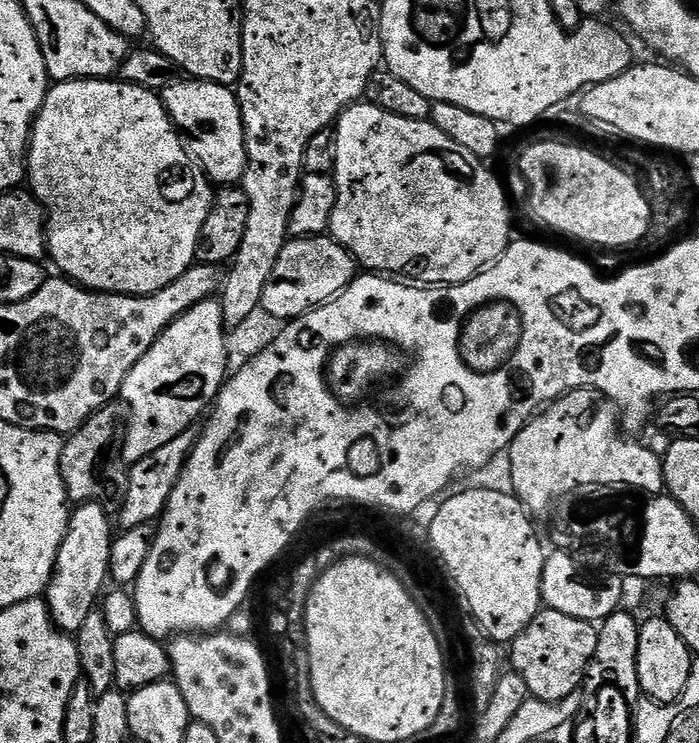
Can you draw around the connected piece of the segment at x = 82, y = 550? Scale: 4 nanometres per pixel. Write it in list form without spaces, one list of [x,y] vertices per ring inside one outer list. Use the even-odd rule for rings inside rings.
[[[89,502],[71,509],[66,538],[62,538],[62,546],[58,550],[56,565],[52,571],[52,581],[46,589],[48,612],[61,632],[75,634],[82,630],[86,618],[97,611],[98,601],[105,591],[104,583],[109,583],[108,567],[114,539],[114,520],[113,517],[112,520],[108,517],[104,507],[103,503]]]

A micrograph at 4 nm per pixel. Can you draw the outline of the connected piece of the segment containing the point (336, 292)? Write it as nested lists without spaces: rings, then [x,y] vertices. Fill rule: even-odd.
[[[331,235],[292,238],[285,244],[282,254],[278,254],[278,262],[274,262],[274,270],[270,274],[270,282],[266,282],[260,307],[279,322],[291,322],[336,299],[357,275],[358,265],[351,252],[347,252]]]

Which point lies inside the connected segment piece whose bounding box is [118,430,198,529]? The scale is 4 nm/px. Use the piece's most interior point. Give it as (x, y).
(151, 481)

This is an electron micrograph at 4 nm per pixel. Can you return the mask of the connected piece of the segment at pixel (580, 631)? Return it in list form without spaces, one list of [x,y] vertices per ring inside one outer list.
[[[544,608],[530,622],[530,626],[526,626],[526,630],[522,630],[522,634],[518,634],[518,638],[512,641],[510,645],[510,651],[512,651],[510,668],[511,671],[520,675],[522,682],[526,682],[529,697],[557,704],[559,700],[565,700],[570,694],[581,691],[588,675],[588,667],[595,660],[597,650],[598,628],[593,621],[570,618],[570,614],[558,614],[558,610]]]

